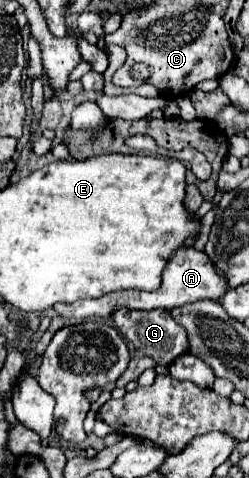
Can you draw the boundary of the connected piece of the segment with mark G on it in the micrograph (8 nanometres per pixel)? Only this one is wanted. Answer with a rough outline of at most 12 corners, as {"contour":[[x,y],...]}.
{"contour":[[119,309],[117,329],[157,365],[189,351],[185,329],[163,309]]}

